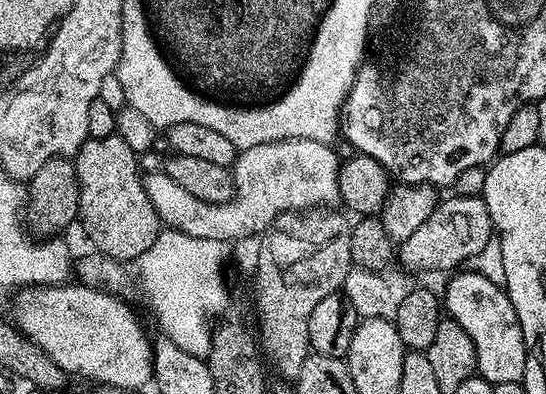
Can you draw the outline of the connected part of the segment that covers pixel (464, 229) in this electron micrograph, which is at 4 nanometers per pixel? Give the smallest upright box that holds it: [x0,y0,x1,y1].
[397,194,491,273]

